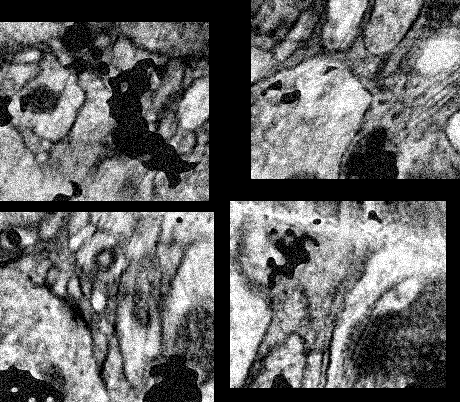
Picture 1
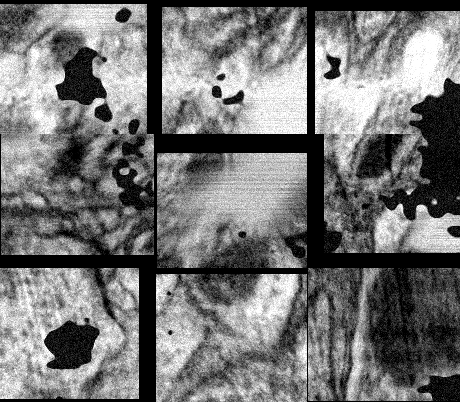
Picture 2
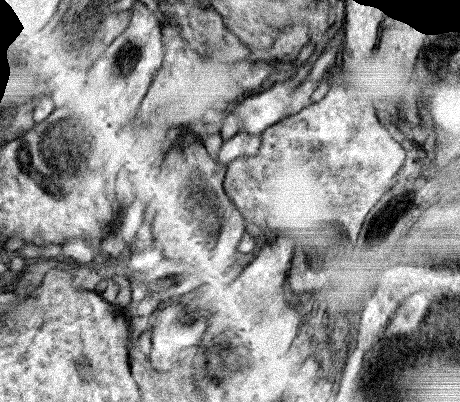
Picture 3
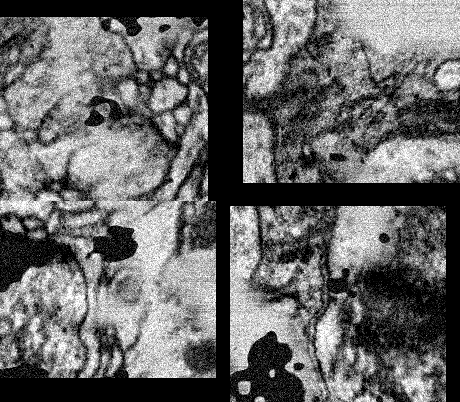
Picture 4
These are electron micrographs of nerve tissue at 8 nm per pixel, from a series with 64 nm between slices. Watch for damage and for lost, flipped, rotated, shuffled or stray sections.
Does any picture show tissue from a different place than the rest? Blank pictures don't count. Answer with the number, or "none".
none

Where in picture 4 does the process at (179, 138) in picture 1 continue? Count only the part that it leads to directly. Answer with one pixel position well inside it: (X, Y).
(183, 117)

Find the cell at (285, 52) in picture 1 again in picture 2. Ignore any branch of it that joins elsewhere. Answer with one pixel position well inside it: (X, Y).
(271, 57)

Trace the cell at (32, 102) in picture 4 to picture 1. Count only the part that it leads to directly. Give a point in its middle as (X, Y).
(46, 107)

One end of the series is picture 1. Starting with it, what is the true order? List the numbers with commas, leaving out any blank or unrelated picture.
1, 3, 2, 4

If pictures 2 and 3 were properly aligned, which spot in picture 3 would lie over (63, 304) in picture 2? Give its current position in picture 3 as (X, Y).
(85, 345)

